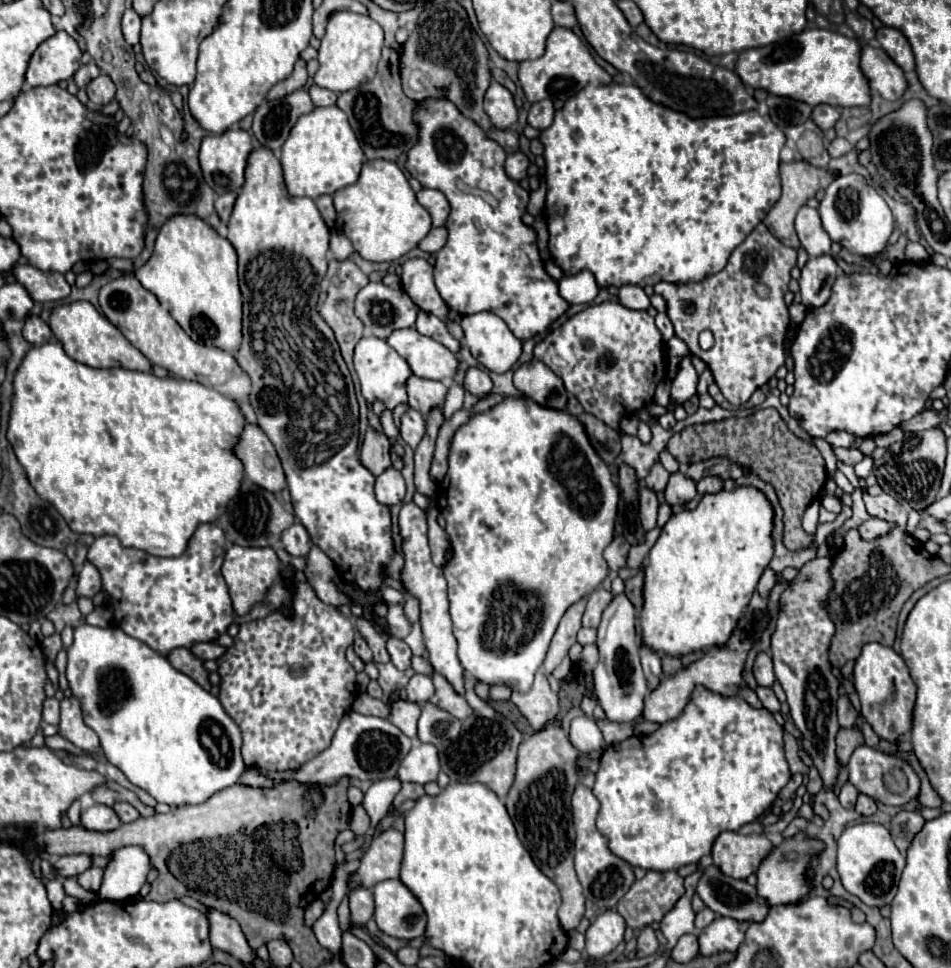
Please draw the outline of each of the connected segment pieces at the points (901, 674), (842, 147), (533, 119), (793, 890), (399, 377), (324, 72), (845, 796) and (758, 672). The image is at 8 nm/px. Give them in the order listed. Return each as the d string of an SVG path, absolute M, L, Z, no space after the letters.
M879 642L865 644L853 668L853 688L861 702L861 718L871 724L873 732L891 744L899 742L899 736L907 734L913 726L913 706L915 706L915 684L909 676L909 668L903 658Z
M835 138L835 140L829 144L827 150L829 150L829 156L831 156L831 158L839 158L839 156L851 152L853 146L851 146L845 138Z
M551 100L535 102L529 110L529 126L533 126L535 130L545 130L553 124L553 116L555 116L555 110Z
M789 838L783 844L775 846L773 852L765 858L765 862L757 870L757 894L767 898L769 904L789 904L799 898L803 898L809 890L809 886L801 886L801 870L805 870L805 862L815 856L817 850L821 850L823 844L819 840L811 838Z
M363 336L355 346L355 370L361 382L363 396L369 404L375 400L383 402L387 410L395 410L399 404L407 404L407 380L413 374L411 366L381 338Z
M335 12L329 18L327 32L319 46L319 70L315 84L333 92L347 92L369 82L377 74L377 64L383 48L383 28L369 16L355 12Z
M845 782L843 788L841 788L841 792L839 792L839 802L841 802L843 808L855 808L857 796L859 796L859 792L855 790L855 786L849 784L849 782Z
M759 654L753 666L753 674L759 686L763 688L771 688L775 684L775 674L773 674L773 662L767 654Z

